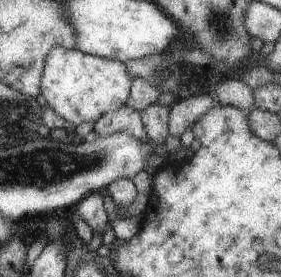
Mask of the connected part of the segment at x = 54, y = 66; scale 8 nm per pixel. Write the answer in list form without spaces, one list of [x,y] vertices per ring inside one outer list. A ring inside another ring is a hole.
[[[53,47],[41,78],[41,92],[47,105],[75,126],[95,122],[106,112],[120,109],[129,99],[131,91],[132,79],[126,63],[87,54],[76,47]]]

